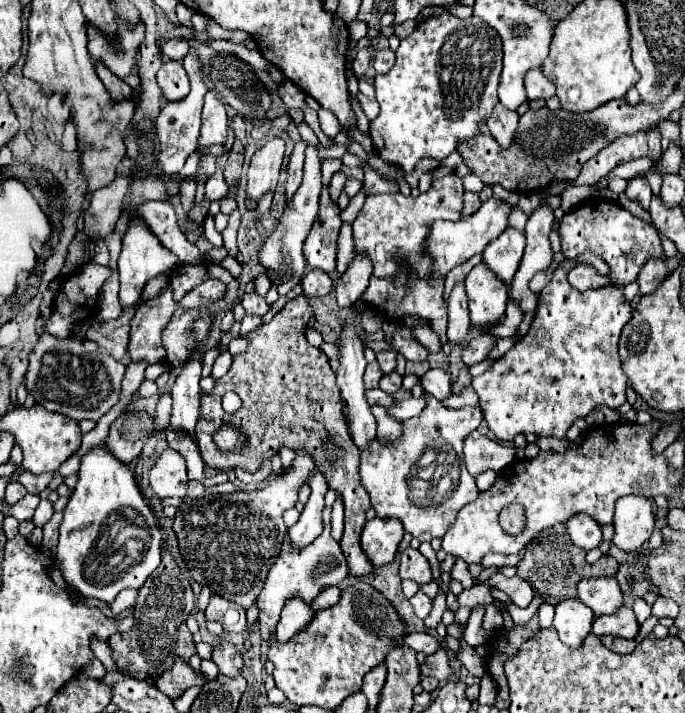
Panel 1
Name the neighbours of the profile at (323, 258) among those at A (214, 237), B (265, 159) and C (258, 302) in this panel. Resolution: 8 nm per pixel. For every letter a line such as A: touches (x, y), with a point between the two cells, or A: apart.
A: apart
B: apart
C: apart

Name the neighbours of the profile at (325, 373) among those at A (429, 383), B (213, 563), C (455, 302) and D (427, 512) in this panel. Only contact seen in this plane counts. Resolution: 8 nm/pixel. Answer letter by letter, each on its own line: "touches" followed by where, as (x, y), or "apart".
A: apart
B: touches (308, 454)
C: apart
D: touches (361, 480)

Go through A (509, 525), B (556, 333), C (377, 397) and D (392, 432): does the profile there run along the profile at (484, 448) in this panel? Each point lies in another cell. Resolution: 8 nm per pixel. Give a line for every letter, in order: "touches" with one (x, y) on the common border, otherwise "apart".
A: apart
B: touches (500, 441)
C: apart
D: apart

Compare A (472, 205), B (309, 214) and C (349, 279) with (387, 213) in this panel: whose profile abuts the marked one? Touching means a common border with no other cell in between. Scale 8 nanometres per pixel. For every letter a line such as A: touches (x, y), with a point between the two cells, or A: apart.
A: touches (462, 205)
B: apart
C: touches (368, 259)

